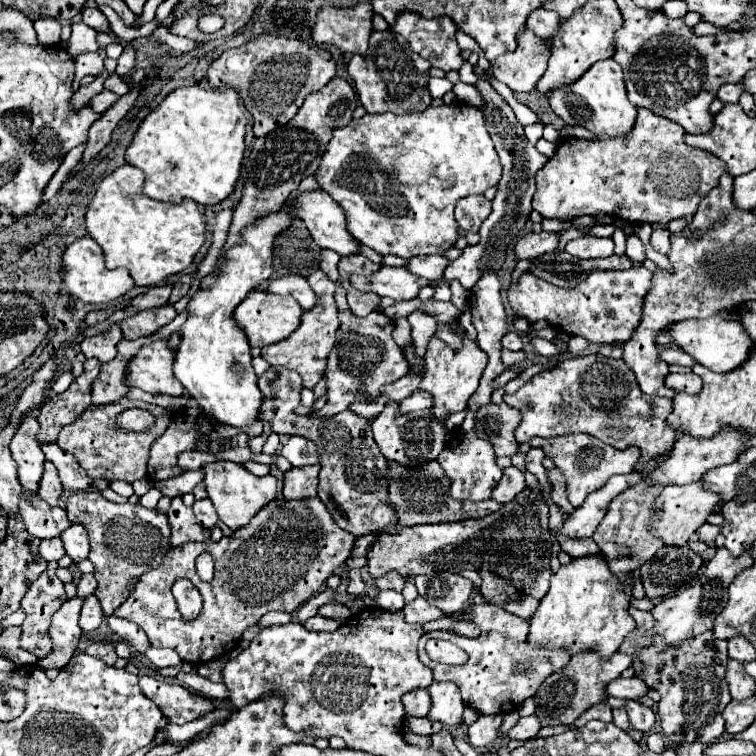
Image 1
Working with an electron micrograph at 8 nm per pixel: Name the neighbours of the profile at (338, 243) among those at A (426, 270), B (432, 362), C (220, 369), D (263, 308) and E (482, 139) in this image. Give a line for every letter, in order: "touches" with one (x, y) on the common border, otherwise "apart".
A: apart
B: apart
C: touches (292, 208)
D: apart
E: touches (343, 211)

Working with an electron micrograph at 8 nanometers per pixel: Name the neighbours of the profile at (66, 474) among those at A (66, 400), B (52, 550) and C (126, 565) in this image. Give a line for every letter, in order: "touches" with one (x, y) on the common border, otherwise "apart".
A: touches (48, 443)
B: apart
C: touches (80, 491)

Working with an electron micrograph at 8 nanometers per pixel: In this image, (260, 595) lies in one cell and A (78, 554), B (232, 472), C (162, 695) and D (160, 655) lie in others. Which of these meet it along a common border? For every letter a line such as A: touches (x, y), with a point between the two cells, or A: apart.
A: apart
B: touches (255, 515)
C: apart
D: touches (171, 649)

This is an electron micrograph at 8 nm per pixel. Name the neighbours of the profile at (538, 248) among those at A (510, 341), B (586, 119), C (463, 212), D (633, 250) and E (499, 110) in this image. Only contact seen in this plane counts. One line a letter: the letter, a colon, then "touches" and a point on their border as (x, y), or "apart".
A: apart
B: apart
C: apart
D: apart
E: touches (516, 241)

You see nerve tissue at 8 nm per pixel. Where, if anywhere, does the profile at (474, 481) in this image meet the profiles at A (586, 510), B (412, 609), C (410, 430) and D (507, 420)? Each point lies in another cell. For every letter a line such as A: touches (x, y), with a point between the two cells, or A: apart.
A: apart
B: apart
C: touches (444, 447)
D: touches (484, 439)

